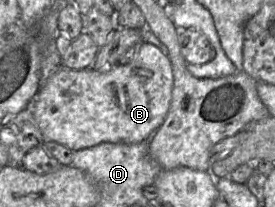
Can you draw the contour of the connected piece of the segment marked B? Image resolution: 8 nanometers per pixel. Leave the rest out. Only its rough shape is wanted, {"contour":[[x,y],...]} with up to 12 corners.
{"contour":[[143,43],[107,72],[59,66],[31,110],[74,152],[149,141],[172,101]]}

